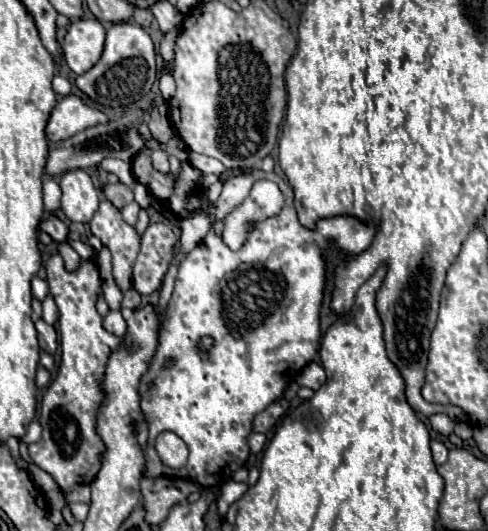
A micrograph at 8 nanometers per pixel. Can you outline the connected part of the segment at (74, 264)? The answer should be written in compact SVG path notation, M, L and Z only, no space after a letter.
M62 242L62 244L58 244L58 252L62 254L62 258L66 260L64 264L66 264L66 270L74 271L79 267L80 264L80 256L68 246L68 242Z

